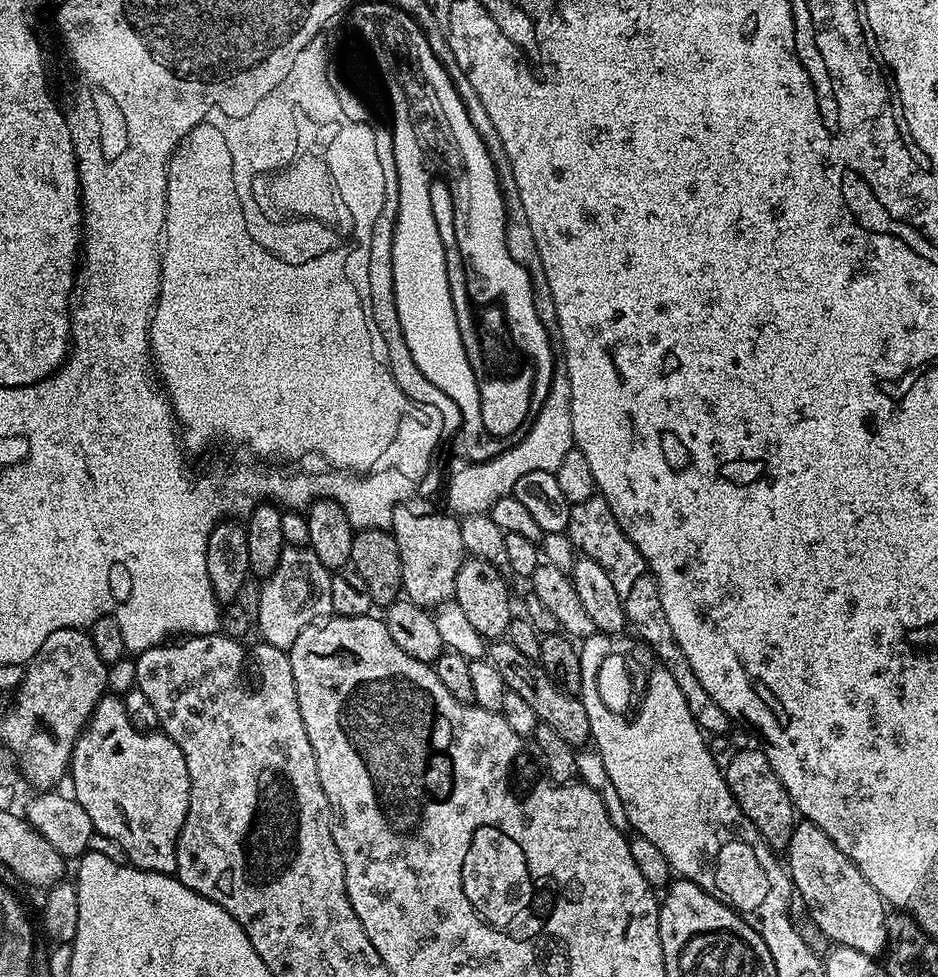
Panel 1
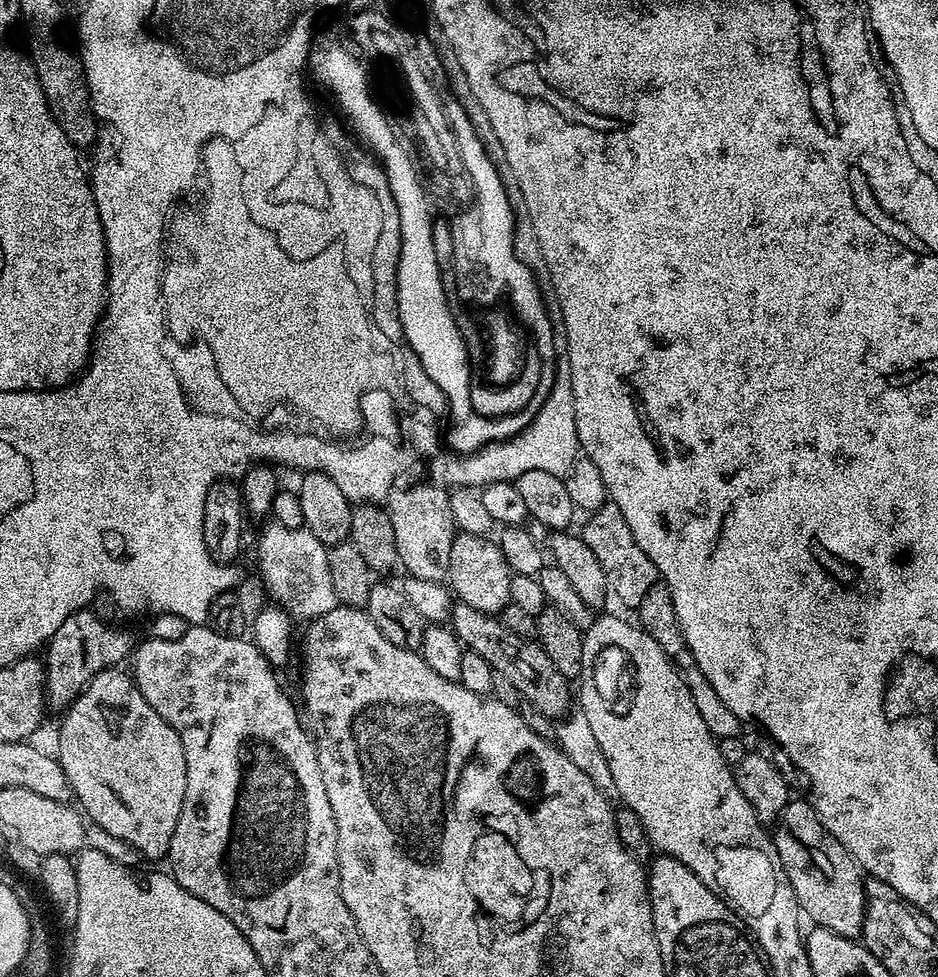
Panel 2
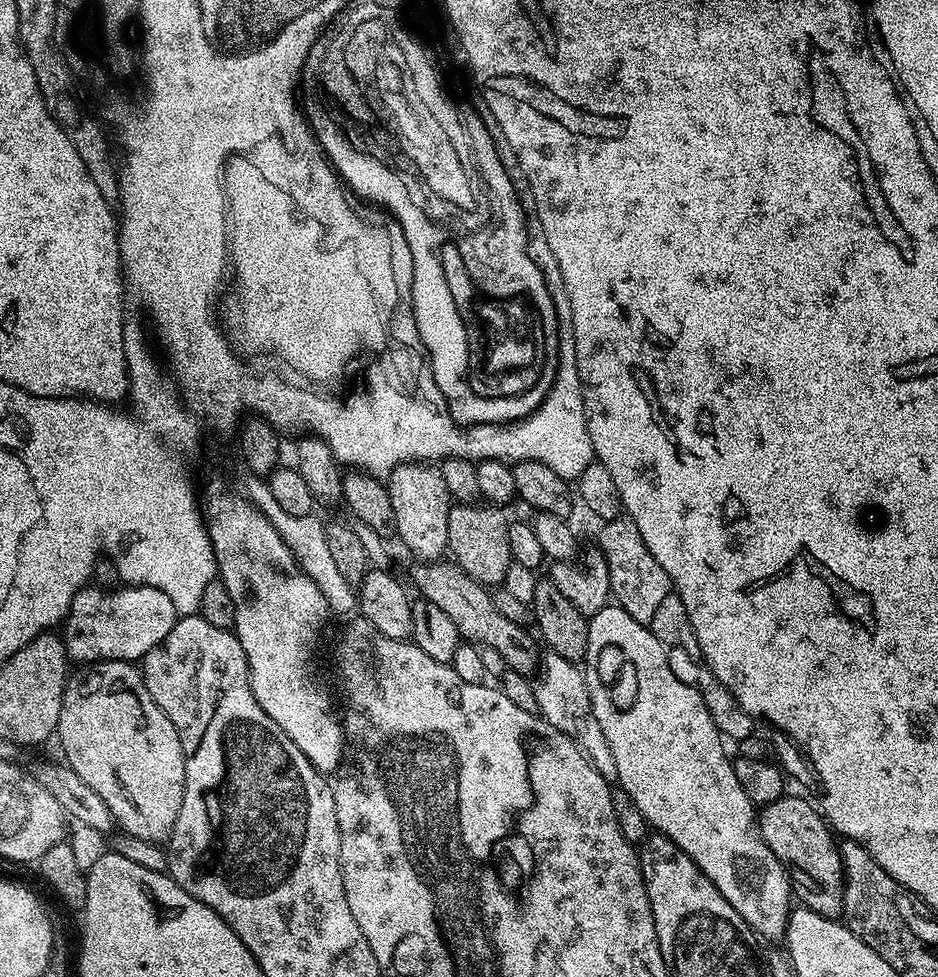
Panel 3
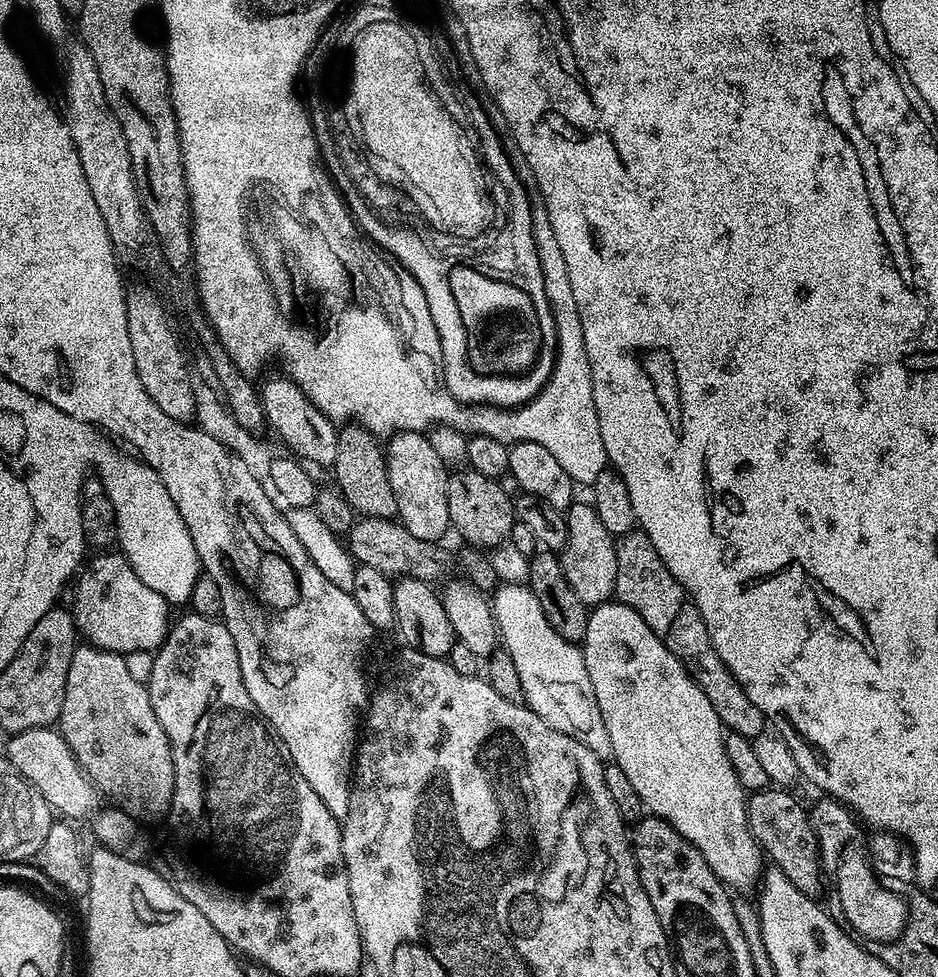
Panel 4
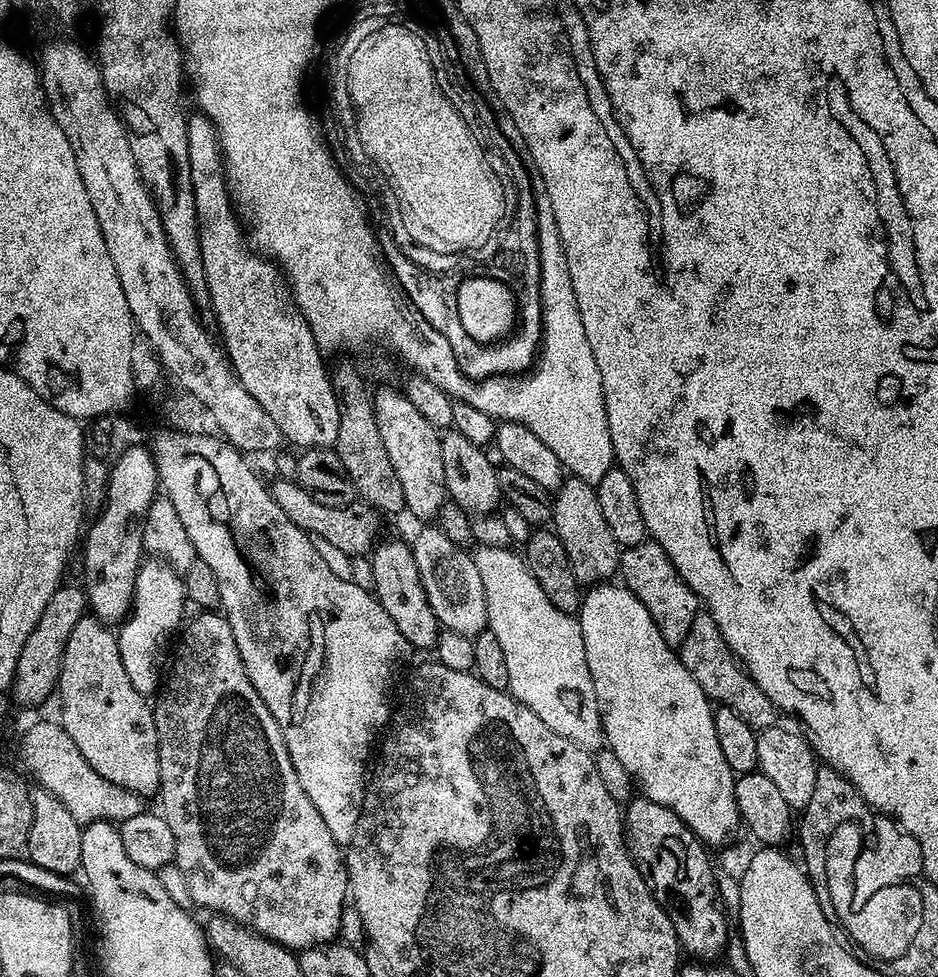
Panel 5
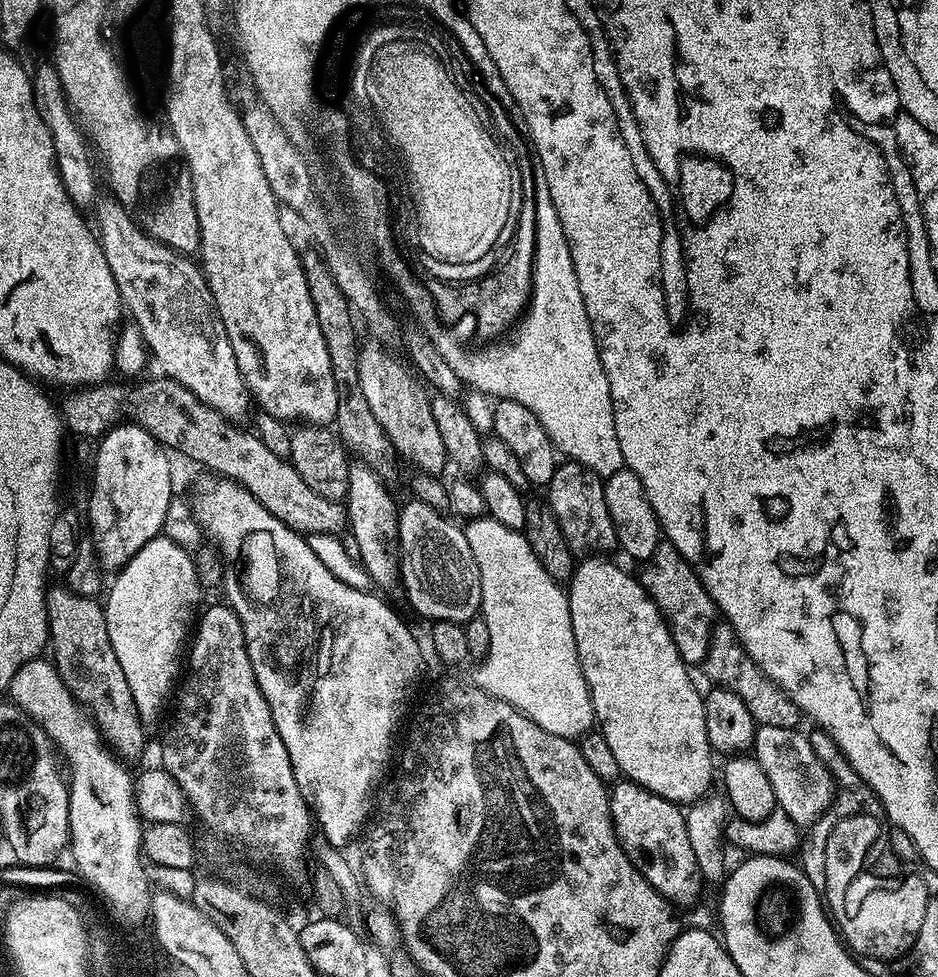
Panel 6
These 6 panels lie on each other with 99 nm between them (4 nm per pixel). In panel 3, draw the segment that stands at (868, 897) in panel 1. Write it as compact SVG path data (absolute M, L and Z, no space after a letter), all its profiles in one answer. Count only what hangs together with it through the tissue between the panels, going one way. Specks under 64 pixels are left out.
M779 796L759 809L760 833L766 846L784 865L795 899L819 916L835 920L844 911L845 861L840 856L833 829L813 805L812 808L800 796Z

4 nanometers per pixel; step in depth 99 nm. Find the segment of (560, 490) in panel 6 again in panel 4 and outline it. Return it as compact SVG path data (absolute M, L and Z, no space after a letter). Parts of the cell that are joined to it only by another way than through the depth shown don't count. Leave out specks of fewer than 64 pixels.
M573 503L566 513L568 537L563 552L559 553L562 574L566 582L570 582L570 590L582 598L589 606L607 604L615 597L618 582L618 554L616 540L602 526L602 518L598 518L591 503Z

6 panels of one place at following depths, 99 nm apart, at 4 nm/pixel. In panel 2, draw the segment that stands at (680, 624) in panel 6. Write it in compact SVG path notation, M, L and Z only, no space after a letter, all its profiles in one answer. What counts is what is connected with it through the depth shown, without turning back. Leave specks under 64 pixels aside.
M605 502L596 512L587 517L588 520L582 529L582 535L586 546L594 550L598 562L608 579L608 587L613 597L617 596L626 607L632 610L639 609L642 598L646 598L646 590L658 582L656 567L638 542L634 542L634 534L630 534L630 526L626 526L626 518L618 510L618 506L611 502Z

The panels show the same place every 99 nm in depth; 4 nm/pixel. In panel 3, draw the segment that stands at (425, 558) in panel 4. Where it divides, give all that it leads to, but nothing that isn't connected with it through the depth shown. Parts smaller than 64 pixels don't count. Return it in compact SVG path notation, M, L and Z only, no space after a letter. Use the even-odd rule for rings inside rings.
M441 558L431 562L416 562L412 568L412 584L420 591L423 599L434 602L441 610L446 610L446 618L458 626L461 637L472 642L479 642L483 647L498 650L509 669L525 674L532 674L538 668L538 652L530 641L524 637L525 629L510 622L494 606L492 593L487 587L474 578L470 578L451 559ZM481 640L481 641L480 641Z

